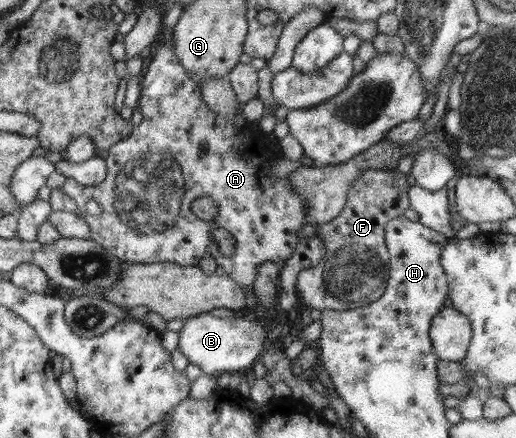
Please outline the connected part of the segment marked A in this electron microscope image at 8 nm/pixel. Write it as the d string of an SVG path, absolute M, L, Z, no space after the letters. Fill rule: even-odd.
M160 45L157 49L157 53L152 58L151 63L143 76L143 81L140 81L141 94L138 100L138 108L143 114L143 120L137 126L133 127L133 130L129 133L127 138L120 140L110 146L110 149L105 154L105 162L107 165L107 174L104 181L101 184L96 185L94 188L85 188L85 192L75 192L71 198L77 200L77 202L89 202L89 200L96 200L101 204L103 211L100 215L90 215L85 212L85 206L83 204L77 204L81 216L87 221L90 228L90 239L95 241L99 246L102 246L106 250L106 254L109 257L117 257L121 260L131 263L175 263L181 266L197 266L199 260L209 254L216 260L216 264L224 268L224 272L232 277L232 279L241 286L244 286L246 290L246 313L250 308L256 305L255 298L252 294L253 281L255 280L255 275L257 274L260 264L270 260L281 264L286 261L295 250L298 243L298 230L306 225L306 210L304 209L304 202L300 199L300 196L294 191L292 184L289 182L287 177L272 177L269 170L271 166L275 164L275 160L283 158L281 156L278 145L273 146L268 140L268 136L261 133L256 133L255 135L250 135L253 125L247 124L246 129L243 132L237 132L233 127L233 122L229 119L221 118L219 114L215 114L209 110L205 101L202 99L202 92L200 89L200 84L194 81L183 68L183 65L179 62L175 51L169 46ZM216 228L225 228L228 230L236 240L236 248L233 251L231 257L225 257L221 255L219 247L211 239L211 233Z

